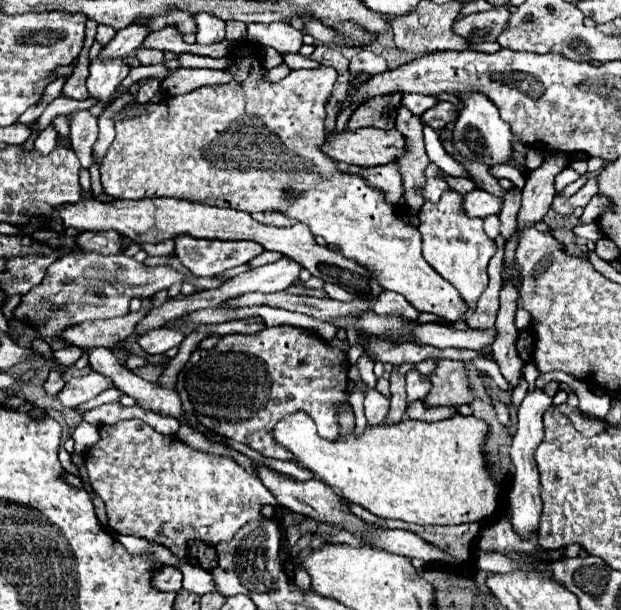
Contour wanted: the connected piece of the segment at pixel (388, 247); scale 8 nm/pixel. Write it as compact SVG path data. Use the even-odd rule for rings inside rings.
M258 51L246 57L232 57L234 65L228 69L232 81L228 85L200 87L186 95L166 97L156 105L146 103L146 115L116 123L116 139L100 165L104 193L114 199L176 197L246 213L278 209L286 217L306 223L310 231L324 237L328 245L338 245L344 257L370 267L368 271L372 279L384 289L404 295L418 311L434 313L448 321L464 319L468 311L466 301L456 287L446 283L446 279L424 261L420 251L420 231L402 221L396 207L384 203L384 197L368 187L360 175L342 173L342 167L320 151L320 143L326 137L324 107L332 93L336 71L332 67L318 67L312 71L302 69L292 71L278 83L266 83L266 69L262 67ZM288 189L298 197L288 199Z

